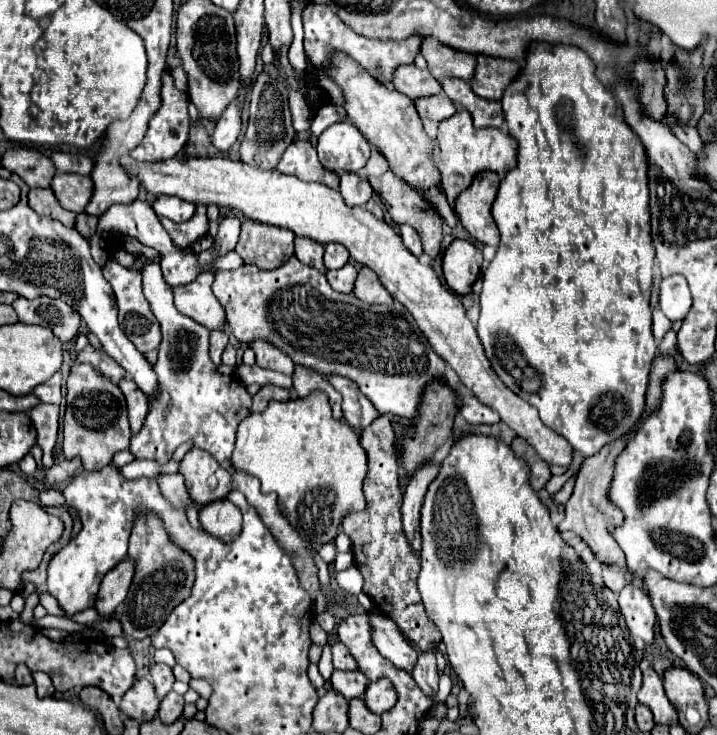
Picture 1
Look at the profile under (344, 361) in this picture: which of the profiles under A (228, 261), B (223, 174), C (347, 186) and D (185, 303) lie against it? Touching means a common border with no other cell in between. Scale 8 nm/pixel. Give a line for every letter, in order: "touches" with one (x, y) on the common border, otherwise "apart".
A: touches (228, 270)
B: touches (423, 333)
C: apart
D: touches (217, 298)

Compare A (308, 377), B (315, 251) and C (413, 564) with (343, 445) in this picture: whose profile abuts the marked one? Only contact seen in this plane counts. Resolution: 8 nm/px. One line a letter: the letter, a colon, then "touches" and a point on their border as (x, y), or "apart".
A: touches (328, 402)
B: apart
C: touches (362, 483)

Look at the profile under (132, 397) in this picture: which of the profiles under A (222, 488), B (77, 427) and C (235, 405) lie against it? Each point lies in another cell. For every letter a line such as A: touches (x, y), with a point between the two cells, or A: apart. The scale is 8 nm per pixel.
A: apart
B: touches (126, 407)
C: touches (144, 419)

